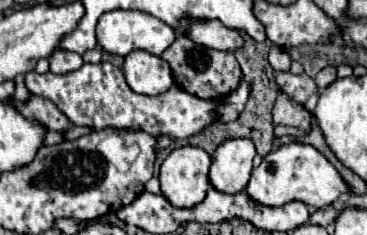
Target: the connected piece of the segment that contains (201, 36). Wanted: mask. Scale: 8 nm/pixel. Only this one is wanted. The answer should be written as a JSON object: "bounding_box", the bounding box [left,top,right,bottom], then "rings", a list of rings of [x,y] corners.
{"bounding_box":[187,20,243,52],"rings":[[[207,20],[207,22],[191,22],[187,38],[191,38],[197,44],[203,44],[207,48],[223,50],[223,52],[235,52],[243,48],[243,36],[237,30],[225,28],[219,20]]]}

